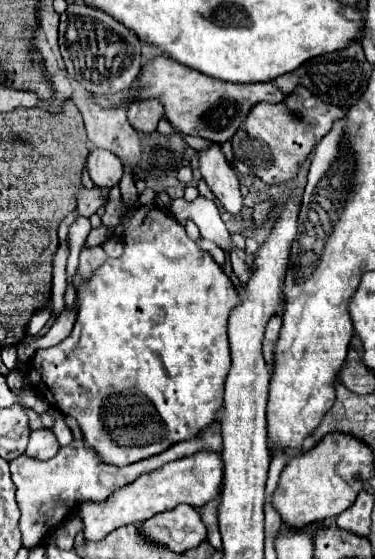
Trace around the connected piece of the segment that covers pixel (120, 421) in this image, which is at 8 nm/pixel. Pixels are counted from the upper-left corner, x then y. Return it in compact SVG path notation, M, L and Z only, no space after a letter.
M153 204L141 206L135 212L135 216L131 216L131 220L123 220L123 224L125 224L123 256L117 260L109 258L101 268L97 268L97 272L91 276L91 280L85 282L77 290L79 312L77 312L77 322L75 322L71 336L65 338L57 346L37 350L31 360L31 366L27 370L31 386L39 386L39 394L43 398L47 398L47 402L53 408L77 418L87 446L93 448L107 464L113 464L113 466L127 466L127 464L139 462L143 458L157 456L159 452L165 452L167 448L171 448L177 442L185 442L185 440L199 436L211 422L217 420L217 412L223 406L223 384L225 384L225 378L227 378L227 372L231 366L229 342L227 342L227 318L229 318L231 310L237 304L241 304L241 296L237 294L233 282L225 276L221 266L215 264L211 254L203 252L193 240L189 240L189 236L185 234L185 228L175 218L171 218L169 212L163 212L163 210L155 208Z

